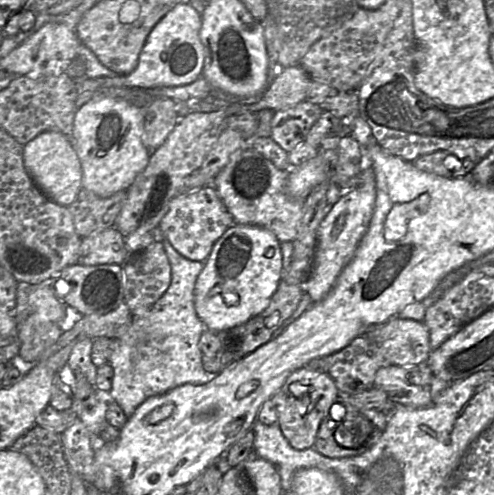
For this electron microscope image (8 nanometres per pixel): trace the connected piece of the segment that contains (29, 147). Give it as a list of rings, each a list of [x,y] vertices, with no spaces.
[[[46,131],[23,146],[24,166],[37,188],[58,205],[68,207],[82,188],[82,168],[73,145],[60,132]]]

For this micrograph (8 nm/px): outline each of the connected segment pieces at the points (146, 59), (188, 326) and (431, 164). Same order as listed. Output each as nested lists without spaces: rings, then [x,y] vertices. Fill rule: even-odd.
[[[190,4],[176,5],[149,33],[134,71],[126,76],[97,78],[98,87],[175,87],[194,82],[202,76],[204,66],[201,26],[201,15]]]
[[[162,236],[161,243],[171,268],[170,285],[162,297],[146,313],[132,315],[132,324],[129,329],[120,339],[112,339],[111,343],[108,364],[113,368],[114,375],[107,398],[118,404],[127,419],[149,397],[164,394],[184,384],[204,385],[216,377],[216,375],[205,372],[202,367],[199,340],[206,327],[199,319],[194,306],[194,287],[197,277],[204,267],[204,262],[184,258]],[[138,343],[152,344],[156,348],[156,355],[142,356],[137,349]]]
[[[437,150],[412,161],[421,171],[433,173],[446,178],[462,178],[470,175],[476,164],[468,158],[460,159],[456,155]]]

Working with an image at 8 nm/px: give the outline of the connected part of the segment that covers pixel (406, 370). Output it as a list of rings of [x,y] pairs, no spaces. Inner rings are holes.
[[[426,362],[412,366],[383,366],[376,372],[374,380],[374,387],[386,392],[392,402],[416,408],[431,405],[449,384],[450,383],[435,377]]]

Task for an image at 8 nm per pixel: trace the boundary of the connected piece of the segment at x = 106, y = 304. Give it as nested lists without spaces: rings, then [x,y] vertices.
[[[72,265],[64,268],[56,277],[51,278],[51,285],[55,294],[54,279],[63,280],[69,285],[69,292],[60,298],[67,306],[77,310],[82,316],[90,314],[107,314],[117,308],[124,300],[124,283],[122,266]]]

